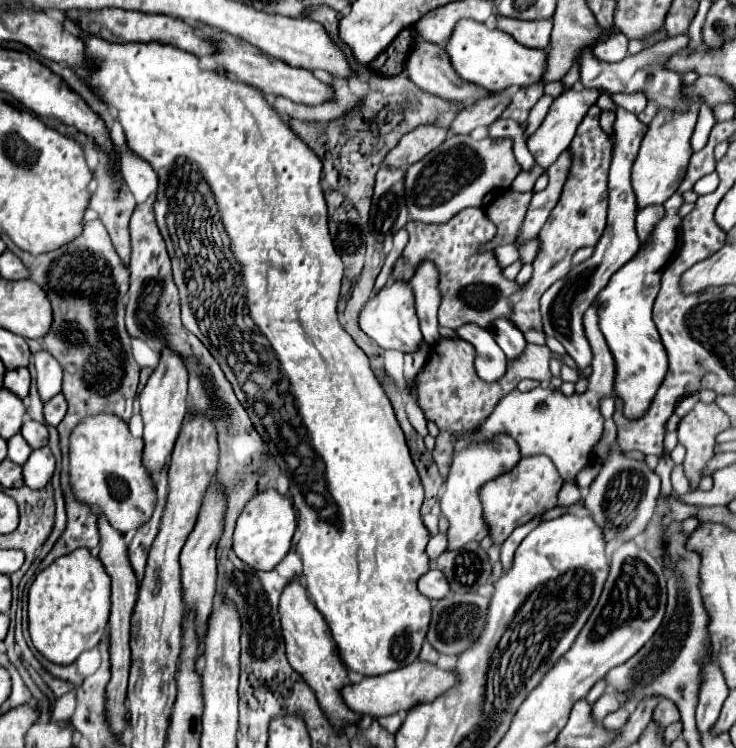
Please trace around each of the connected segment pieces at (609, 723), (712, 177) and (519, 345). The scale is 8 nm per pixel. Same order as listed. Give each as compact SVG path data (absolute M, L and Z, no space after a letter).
M622 708L622 710L610 712L610 714L602 720L602 724L604 724L608 730L616 730L616 728L622 728L622 726L626 724L628 716L630 716L630 710L628 710L628 708Z
M712 172L712 174L704 176L704 178L700 178L700 180L694 184L692 190L694 190L698 196L702 196L702 194L710 194L712 190L716 190L716 186L718 186L718 174Z
M502 318L494 322L494 338L510 360L518 360L526 348L526 340L522 332L516 326L508 324L508 320L502 320Z

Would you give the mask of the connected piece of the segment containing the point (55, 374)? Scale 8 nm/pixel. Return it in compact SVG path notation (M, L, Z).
M46 350L34 354L34 366L38 372L38 392L46 402L62 390L62 368L58 360L52 358Z

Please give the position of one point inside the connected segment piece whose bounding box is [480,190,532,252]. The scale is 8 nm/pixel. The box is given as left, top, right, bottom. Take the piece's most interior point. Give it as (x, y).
(508, 212)

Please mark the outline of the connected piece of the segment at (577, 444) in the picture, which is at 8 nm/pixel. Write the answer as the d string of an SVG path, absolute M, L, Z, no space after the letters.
M594 306L588 308L584 314L584 330L594 354L592 376L588 378L588 390L584 394L574 394L568 398L562 392L552 392L550 388L534 388L530 392L514 390L500 400L492 416L480 426L480 432L476 432L476 436L472 438L466 438L466 442L492 438L494 434L502 432L510 434L520 444L522 456L546 454L554 462L562 480L574 480L574 476L590 462L590 452L602 436L604 418L600 414L600 400L612 394L616 372L612 352L598 326L598 312Z

